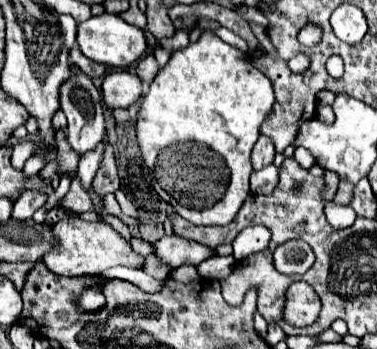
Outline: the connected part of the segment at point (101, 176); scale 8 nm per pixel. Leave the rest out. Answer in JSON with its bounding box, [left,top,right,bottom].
[91,144,119,196]

